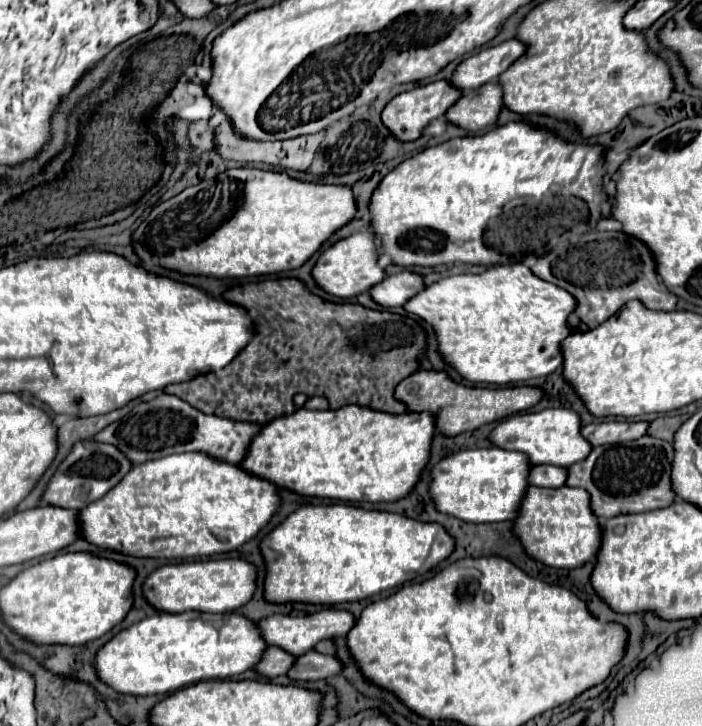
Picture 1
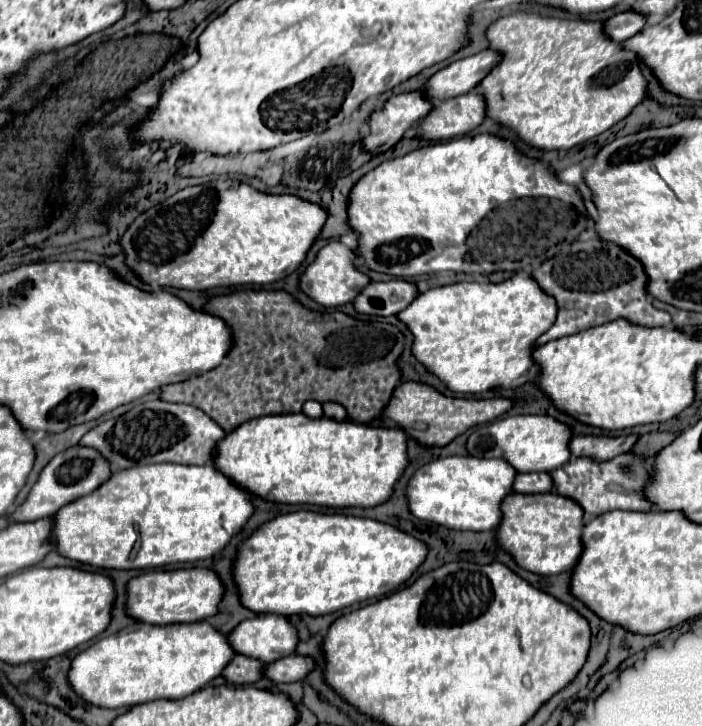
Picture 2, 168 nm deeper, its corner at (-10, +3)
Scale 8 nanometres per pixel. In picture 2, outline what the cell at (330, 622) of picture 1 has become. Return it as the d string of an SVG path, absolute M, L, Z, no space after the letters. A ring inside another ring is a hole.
M262 614L244 620L230 632L232 646L238 654L246 654L264 662L276 662L290 656L298 648L298 630L286 616Z

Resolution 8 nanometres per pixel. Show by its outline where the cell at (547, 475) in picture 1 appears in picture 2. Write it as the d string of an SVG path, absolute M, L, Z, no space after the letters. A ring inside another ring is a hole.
M532 472L518 474L514 480L514 492L520 494L544 494L552 490L552 480L548 480L548 472Z

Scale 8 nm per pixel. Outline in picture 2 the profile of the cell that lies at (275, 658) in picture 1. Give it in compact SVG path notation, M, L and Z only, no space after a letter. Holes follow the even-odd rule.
M236 656L224 670L224 676L234 684L254 684L264 678L264 662L248 656Z

